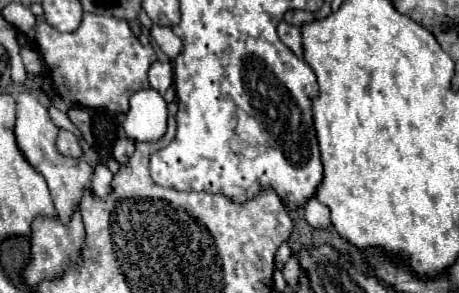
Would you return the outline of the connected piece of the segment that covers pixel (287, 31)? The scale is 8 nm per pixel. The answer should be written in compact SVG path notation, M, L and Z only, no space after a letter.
M282 21L282 23L278 25L278 35L280 35L282 43L288 45L300 59L304 57L304 49L302 49L302 33L300 33L298 27L292 27L292 25L288 25L288 23Z

